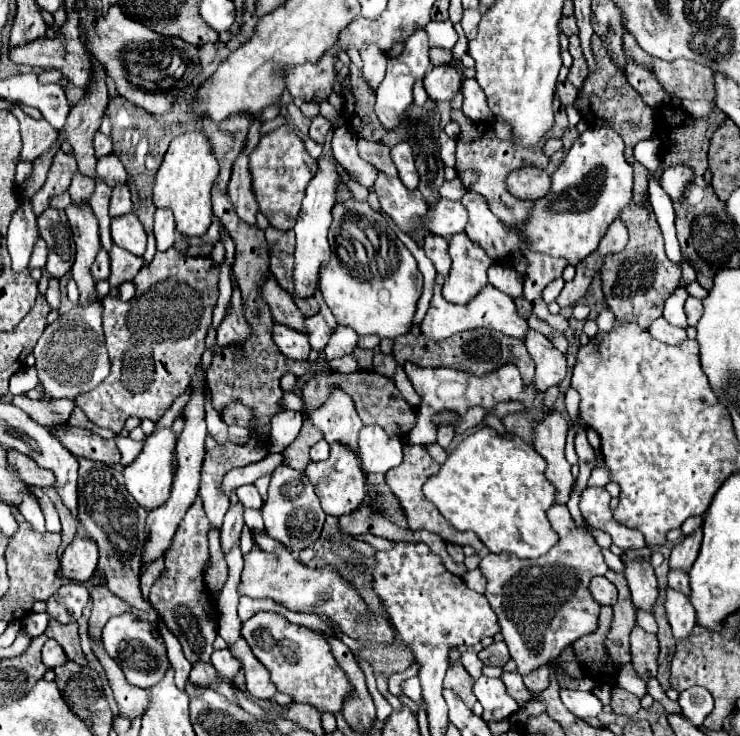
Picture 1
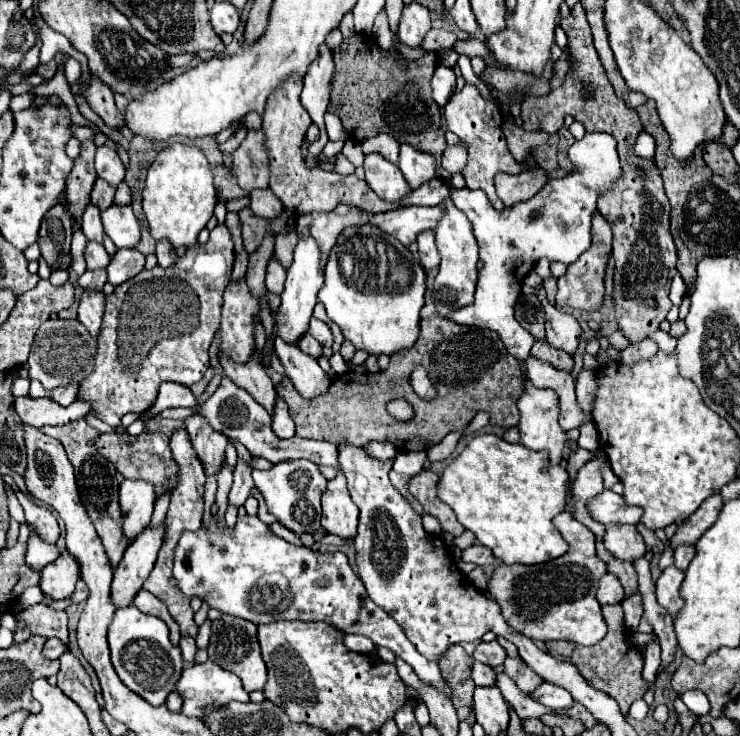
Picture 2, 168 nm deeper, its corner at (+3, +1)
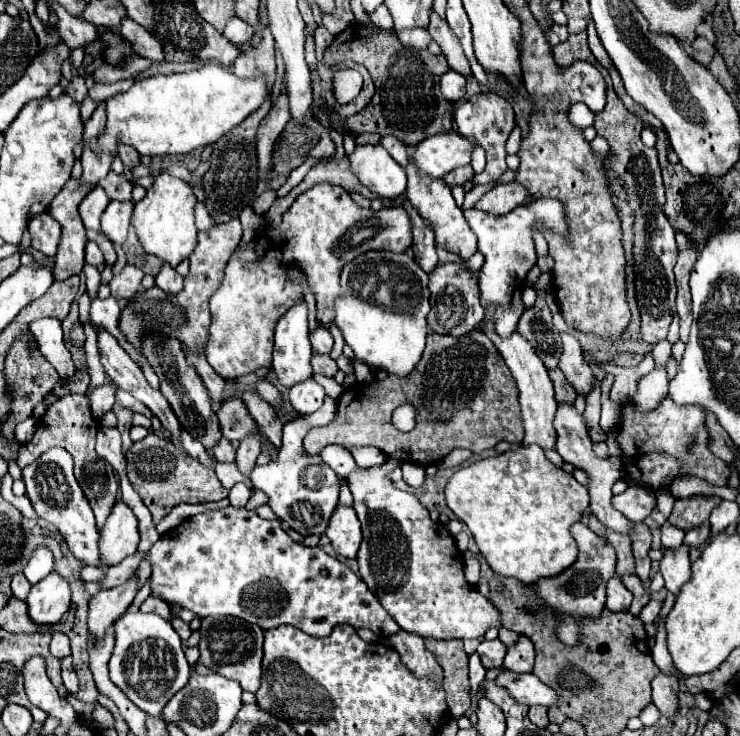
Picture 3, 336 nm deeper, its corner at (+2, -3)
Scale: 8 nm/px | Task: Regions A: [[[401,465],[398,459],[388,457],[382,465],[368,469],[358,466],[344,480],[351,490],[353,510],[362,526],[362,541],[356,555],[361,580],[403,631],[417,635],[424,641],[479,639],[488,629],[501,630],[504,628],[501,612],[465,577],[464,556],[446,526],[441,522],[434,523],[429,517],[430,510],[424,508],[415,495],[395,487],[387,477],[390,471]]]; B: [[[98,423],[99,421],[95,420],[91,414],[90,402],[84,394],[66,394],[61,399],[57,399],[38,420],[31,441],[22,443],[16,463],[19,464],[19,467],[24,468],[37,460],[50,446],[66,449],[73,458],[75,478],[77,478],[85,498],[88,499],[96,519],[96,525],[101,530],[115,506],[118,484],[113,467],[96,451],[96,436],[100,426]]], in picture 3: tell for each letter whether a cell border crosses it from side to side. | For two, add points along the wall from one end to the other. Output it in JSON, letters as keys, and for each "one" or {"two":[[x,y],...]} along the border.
{"A":"one","B":"one"}

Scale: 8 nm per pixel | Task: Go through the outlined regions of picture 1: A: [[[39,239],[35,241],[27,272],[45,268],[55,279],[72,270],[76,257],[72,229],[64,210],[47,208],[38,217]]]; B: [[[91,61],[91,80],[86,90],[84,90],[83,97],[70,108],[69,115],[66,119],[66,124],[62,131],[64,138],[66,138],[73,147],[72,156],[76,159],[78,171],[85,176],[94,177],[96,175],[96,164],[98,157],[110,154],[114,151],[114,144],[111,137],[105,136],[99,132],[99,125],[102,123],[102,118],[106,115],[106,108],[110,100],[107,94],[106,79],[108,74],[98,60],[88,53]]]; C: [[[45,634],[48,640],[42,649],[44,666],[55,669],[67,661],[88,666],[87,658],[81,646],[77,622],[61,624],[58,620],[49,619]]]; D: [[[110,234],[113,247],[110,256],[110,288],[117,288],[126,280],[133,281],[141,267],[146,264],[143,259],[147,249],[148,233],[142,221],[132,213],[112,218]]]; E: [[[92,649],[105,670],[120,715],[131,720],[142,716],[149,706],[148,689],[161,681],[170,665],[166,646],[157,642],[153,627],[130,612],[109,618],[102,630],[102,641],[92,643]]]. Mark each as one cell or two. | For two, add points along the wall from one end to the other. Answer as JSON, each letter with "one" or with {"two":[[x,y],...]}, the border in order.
{"A":{"two":[[39,237],[47,248],[45,267]]},"B":{"two":[[98,130],[93,135],[91,143],[93,151],[98,156]]},"C":{"two":[[48,639],[54,639],[60,645],[68,660]]},"D":{"two":[[114,243],[128,250],[142,257]]},"E":{"two":[[102,641],[102,647],[120,668],[126,680],[132,685],[147,689]]}}

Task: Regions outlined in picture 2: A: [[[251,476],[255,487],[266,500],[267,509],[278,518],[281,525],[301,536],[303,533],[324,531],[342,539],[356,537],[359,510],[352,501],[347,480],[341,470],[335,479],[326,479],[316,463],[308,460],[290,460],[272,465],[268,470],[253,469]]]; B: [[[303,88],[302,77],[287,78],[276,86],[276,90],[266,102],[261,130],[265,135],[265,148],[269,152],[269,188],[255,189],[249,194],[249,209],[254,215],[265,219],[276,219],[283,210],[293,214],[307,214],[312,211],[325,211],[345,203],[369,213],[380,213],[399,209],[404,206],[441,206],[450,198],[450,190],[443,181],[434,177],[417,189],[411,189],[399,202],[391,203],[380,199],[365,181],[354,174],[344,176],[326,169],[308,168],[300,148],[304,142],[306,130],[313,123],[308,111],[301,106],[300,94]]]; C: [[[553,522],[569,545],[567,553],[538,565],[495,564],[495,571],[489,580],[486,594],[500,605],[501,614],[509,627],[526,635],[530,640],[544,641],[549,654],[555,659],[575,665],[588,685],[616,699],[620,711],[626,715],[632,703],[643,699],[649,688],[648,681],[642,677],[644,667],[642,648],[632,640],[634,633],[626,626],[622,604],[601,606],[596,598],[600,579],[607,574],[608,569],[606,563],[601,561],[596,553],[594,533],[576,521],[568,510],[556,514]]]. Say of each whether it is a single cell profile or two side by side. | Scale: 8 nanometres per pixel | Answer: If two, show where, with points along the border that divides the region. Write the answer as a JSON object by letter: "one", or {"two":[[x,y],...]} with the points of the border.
{"A":{"two":[[328,479],[326,488],[320,497],[320,527],[322,530]]},"B":{"two":[[269,188],[278,199],[285,209]]},"C":{"two":[[601,606],[607,629],[595,644],[584,645],[561,639],[545,642]]}}

